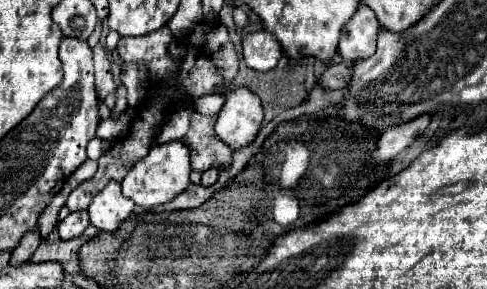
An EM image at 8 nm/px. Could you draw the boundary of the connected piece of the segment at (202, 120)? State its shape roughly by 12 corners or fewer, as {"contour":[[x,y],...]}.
{"contour":[[195,112],[183,138],[191,166],[231,164],[233,150],[215,136],[215,118]]}

